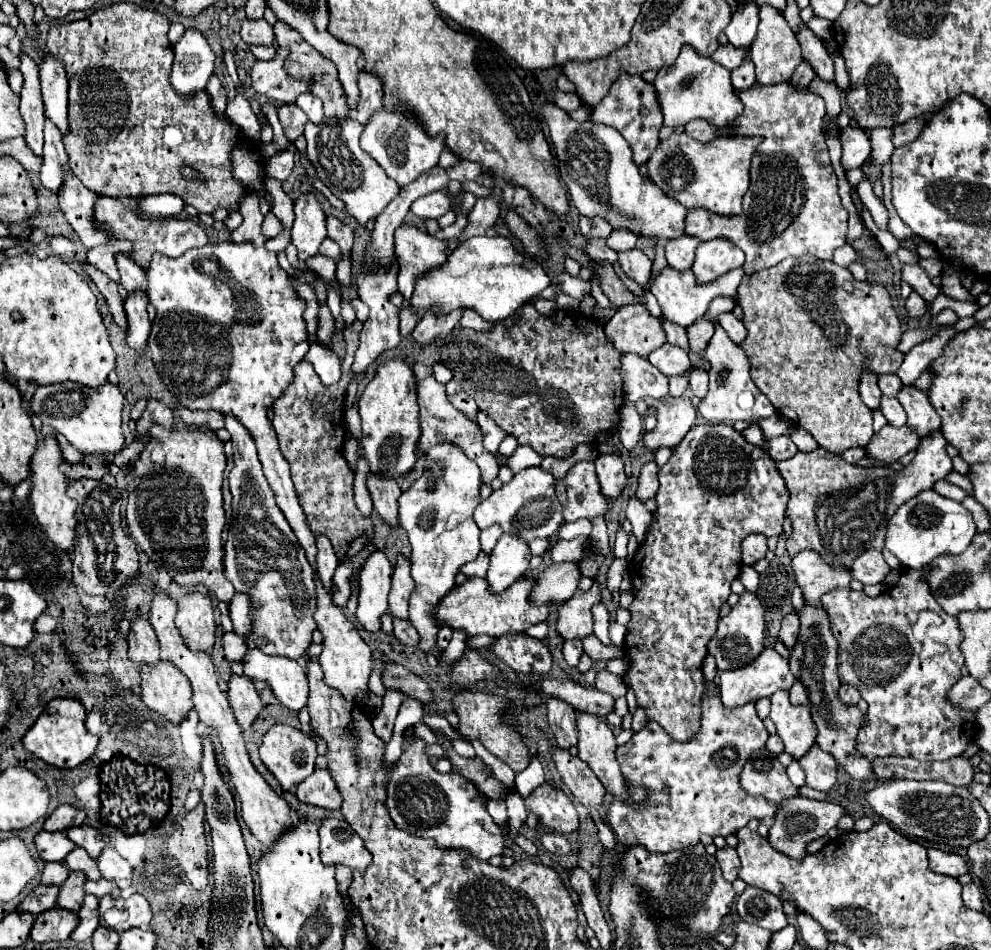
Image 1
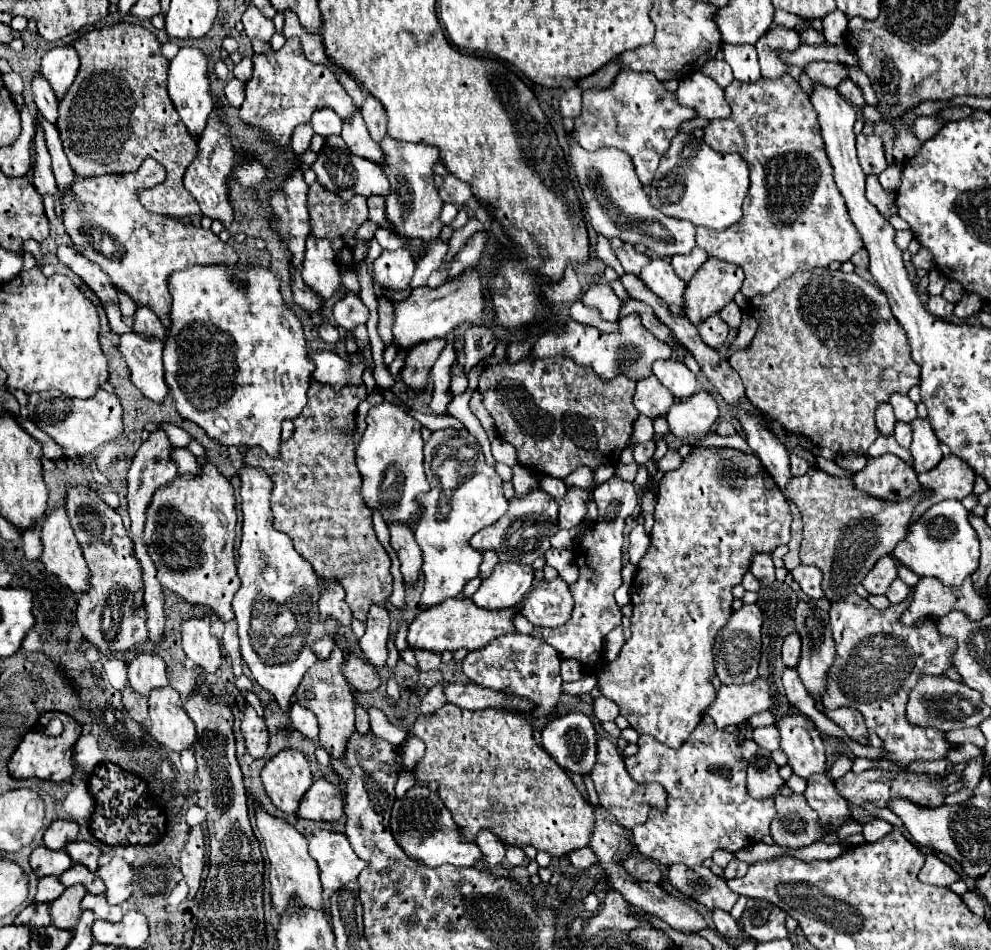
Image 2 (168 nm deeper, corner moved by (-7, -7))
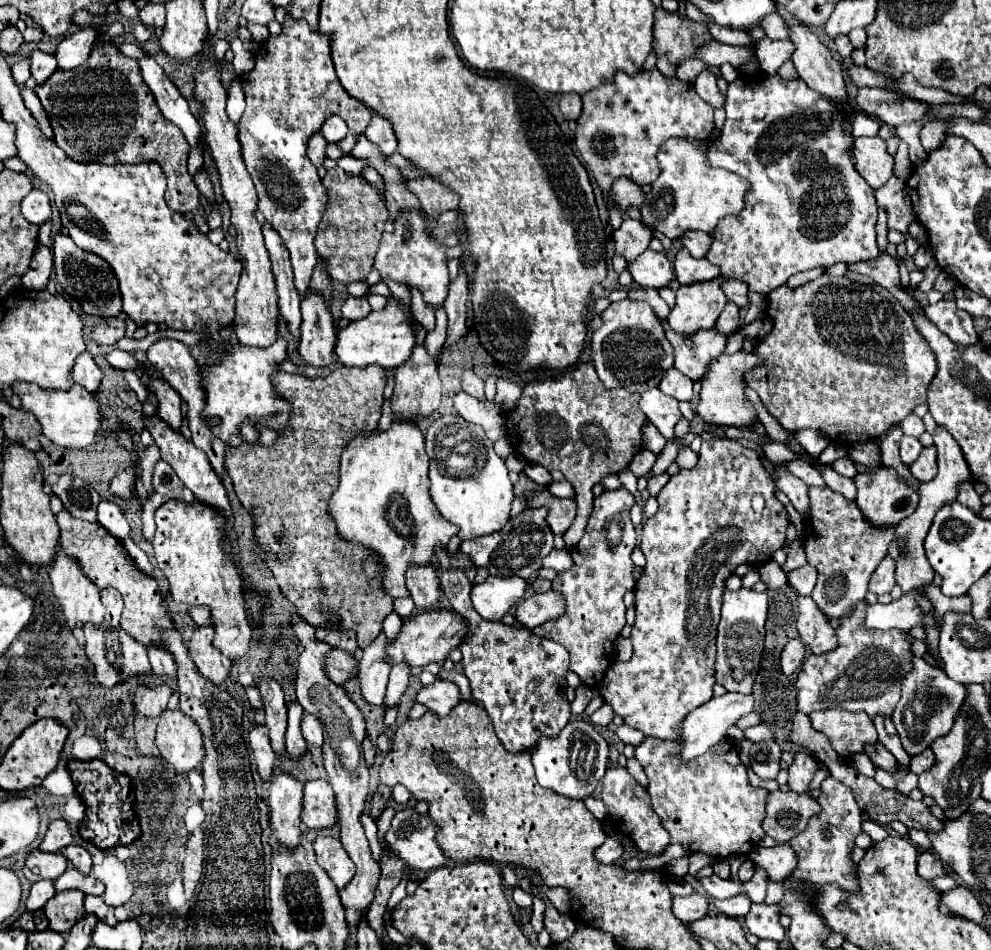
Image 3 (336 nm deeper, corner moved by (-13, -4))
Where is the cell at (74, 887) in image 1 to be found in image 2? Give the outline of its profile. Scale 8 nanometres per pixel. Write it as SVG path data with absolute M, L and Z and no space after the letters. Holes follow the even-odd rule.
M81 884L69 886L65 890L65 894L61 894L55 902L49 904L49 912L51 912L51 924L55 924L61 930L73 930L79 916L81 916L81 908L79 902L81 898L87 894L87 890Z

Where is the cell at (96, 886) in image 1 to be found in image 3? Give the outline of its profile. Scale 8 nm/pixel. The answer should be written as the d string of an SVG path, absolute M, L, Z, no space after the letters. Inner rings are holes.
M85 895L85 911L93 913L99 917L99 921L105 921L107 925L117 925L117 919L113 915L113 907L109 907L103 897L95 897L95 895Z

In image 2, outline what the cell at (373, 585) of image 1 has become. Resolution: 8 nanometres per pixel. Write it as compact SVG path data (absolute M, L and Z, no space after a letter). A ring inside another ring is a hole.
M371 606L367 626L365 626L365 636L359 640L359 646L367 662L375 668L385 666L385 660L387 660L389 624L391 624L389 612L381 606Z

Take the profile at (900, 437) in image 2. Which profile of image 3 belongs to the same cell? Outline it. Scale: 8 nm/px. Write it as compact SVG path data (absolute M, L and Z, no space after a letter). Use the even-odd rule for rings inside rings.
M903 435L903 439L901 439L901 461L903 461L905 465L911 465L911 463L919 457L921 449L923 449L923 445L919 443L917 437Z

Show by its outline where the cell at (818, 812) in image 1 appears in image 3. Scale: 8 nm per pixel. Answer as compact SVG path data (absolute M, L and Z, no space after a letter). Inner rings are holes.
M773 791L763 827L777 843L789 843L789 839L807 829L809 819L817 813L821 813L821 805L809 793Z

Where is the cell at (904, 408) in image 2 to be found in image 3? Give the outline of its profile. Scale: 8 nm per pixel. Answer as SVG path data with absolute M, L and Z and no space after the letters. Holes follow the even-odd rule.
M911 411L903 421L901 421L901 429L905 435L913 435L913 437L919 437L923 431L925 431L925 425L923 421Z

